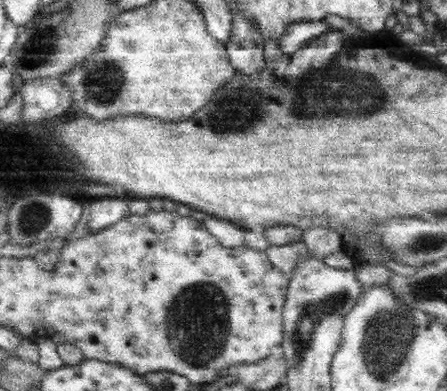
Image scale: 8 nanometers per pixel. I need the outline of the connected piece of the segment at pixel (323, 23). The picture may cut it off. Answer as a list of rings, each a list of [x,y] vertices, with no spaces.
[[[326,17],[312,21],[296,22],[296,24],[289,26],[289,29],[285,32],[285,36],[281,38],[281,50],[287,56],[305,44],[313,42],[315,38],[331,34],[331,32],[338,31]]]

